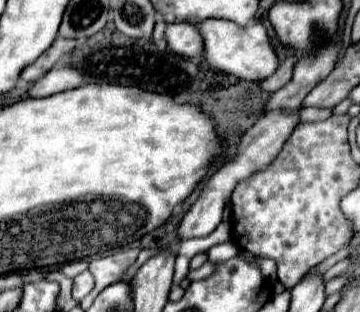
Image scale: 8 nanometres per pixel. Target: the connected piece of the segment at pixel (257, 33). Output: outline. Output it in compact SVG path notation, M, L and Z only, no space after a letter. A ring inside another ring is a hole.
M208 19L204 23L196 23L196 27L204 39L204 59L212 69L218 69L244 81L262 81L278 69L278 57L270 45L268 33L262 23L254 21L246 27L240 27L224 19Z

